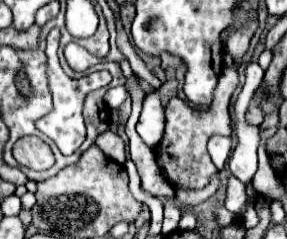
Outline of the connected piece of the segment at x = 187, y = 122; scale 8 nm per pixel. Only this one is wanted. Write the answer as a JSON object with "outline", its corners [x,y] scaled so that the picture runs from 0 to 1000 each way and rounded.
{"outline":[[[829,268],[794,276],[760,322],[760,347],[746,381],[746,414],[732,452],[683,460],[655,444],[634,410],[606,402],[578,444],[578,544],[557,603],[537,619],[551,695],[571,728],[571,745],[606,787],[662,787],[697,795],[725,778],[732,745],[753,728],[753,695],[732,669],[732,644],[718,628],[718,594],[739,561],[808,561],[808,494],[801,494],[801,410],[829,360]]]}

